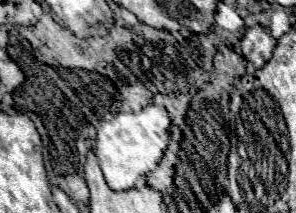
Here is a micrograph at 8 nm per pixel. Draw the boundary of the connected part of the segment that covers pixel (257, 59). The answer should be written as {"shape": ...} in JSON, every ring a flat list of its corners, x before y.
{"shape":[[254,26,254,28,248,28,248,32,244,34,240,46,242,46,242,56,254,68,262,68,272,56,276,40,270,36,270,32,266,28]]}

